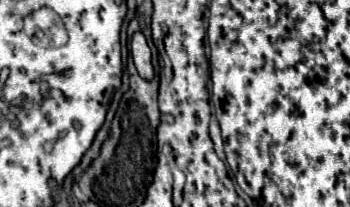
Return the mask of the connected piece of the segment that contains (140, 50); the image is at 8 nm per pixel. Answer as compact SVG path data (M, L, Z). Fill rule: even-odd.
M136 33L132 37L132 59L134 59L134 65L140 73L140 77L146 79L146 81L152 81L154 79L152 53L150 53L150 47L148 47L146 37L142 33Z

